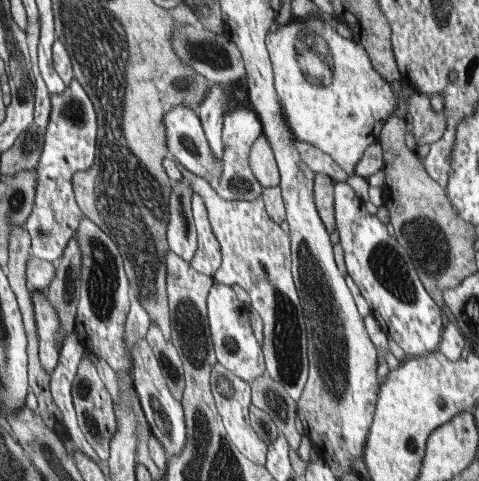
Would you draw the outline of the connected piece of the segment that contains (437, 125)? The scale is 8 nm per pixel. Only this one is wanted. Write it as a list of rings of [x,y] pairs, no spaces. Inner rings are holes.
[[[414,92],[410,97],[410,114],[412,115],[412,136],[418,146],[432,144],[440,139],[446,129],[444,110],[434,112],[430,103],[431,96]]]

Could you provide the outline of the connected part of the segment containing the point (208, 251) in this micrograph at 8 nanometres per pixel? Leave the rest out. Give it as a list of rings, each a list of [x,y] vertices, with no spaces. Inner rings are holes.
[[[193,193],[190,206],[198,236],[198,247],[196,247],[196,253],[190,263],[194,270],[213,277],[214,273],[221,268],[221,243],[218,242],[212,223],[209,221],[205,199],[198,193]]]

